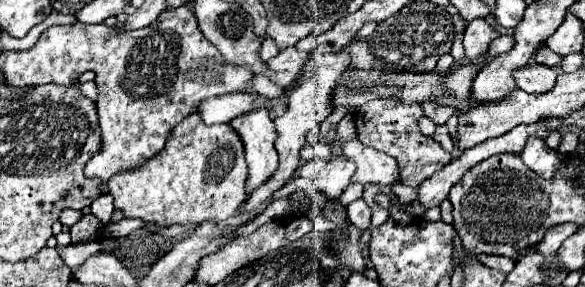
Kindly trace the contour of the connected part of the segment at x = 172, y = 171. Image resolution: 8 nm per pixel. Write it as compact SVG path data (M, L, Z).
M194 112L174 128L164 148L152 160L148 160L144 168L136 168L136 172L118 172L116 176L112 176L112 180L108 180L108 192L114 198L116 210L122 210L126 218L140 218L156 226L196 224L204 220L220 222L234 216L236 210L244 204L246 176L248 168L240 136L230 128L230 124L206 126Z

